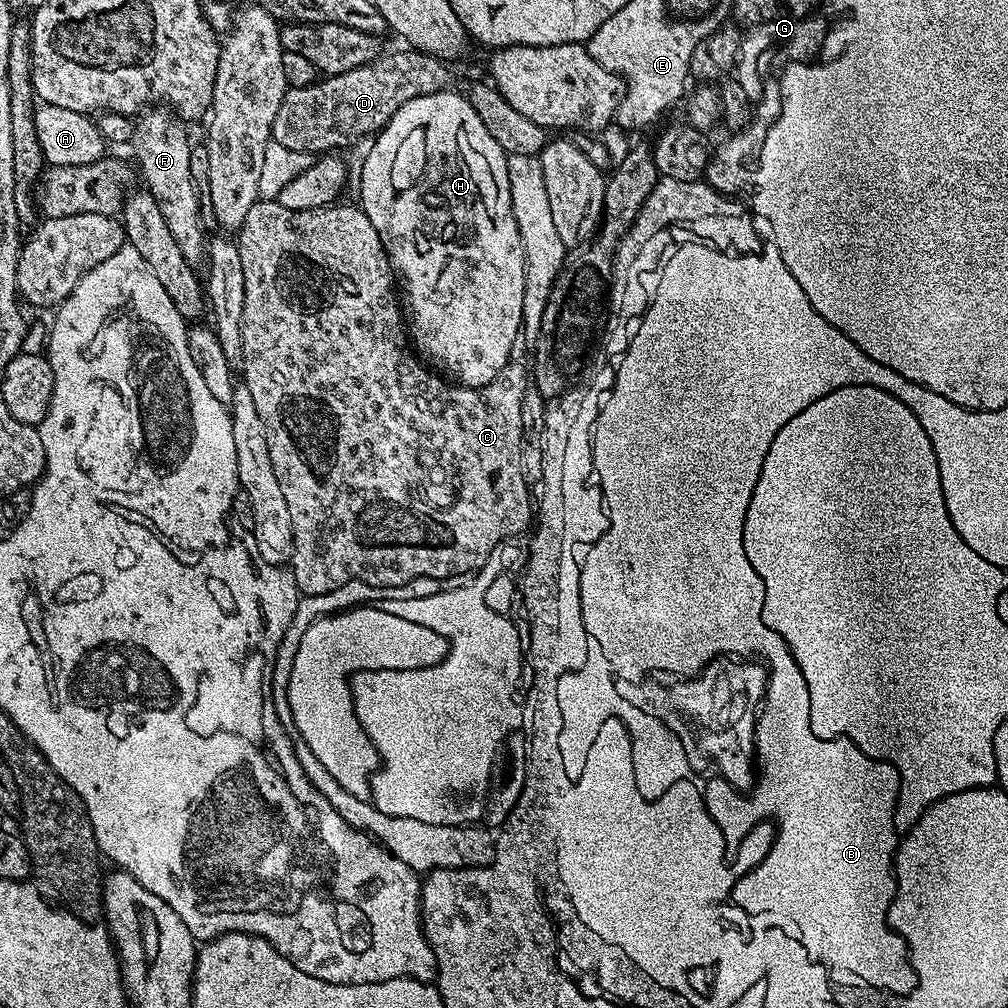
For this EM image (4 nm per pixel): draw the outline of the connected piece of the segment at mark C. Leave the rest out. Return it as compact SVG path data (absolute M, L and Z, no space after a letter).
M258 199L238 227L240 276L244 279L240 323L240 360L244 364L242 382L253 395L258 418L262 418L266 426L270 466L274 466L278 486L282 486L286 506L290 509L290 526L294 538L290 567L294 582L306 596L326 594L339 584L351 580L366 582L370 586L402 586L423 576L448 582L451 576L464 576L467 572L482 567L503 540L508 540L511 536L523 537L534 520L534 500L530 495L530 485L524 480L523 462L517 453L522 432L520 425L523 396L530 388L523 363L509 362L498 374L498 378L481 388L443 384L434 373L427 372L410 351L406 316L398 299L398 280L382 246L378 230L374 230L363 208L355 203L344 203L337 202L327 208L314 210L290 210L282 206L279 199Z

